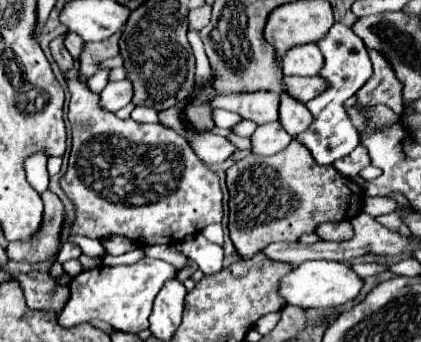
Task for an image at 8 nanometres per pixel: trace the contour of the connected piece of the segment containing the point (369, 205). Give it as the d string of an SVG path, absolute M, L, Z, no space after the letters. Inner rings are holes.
M365 197L365 205L363 211L369 213L371 217L379 217L379 215L387 215L399 209L399 203L389 199L389 197Z

